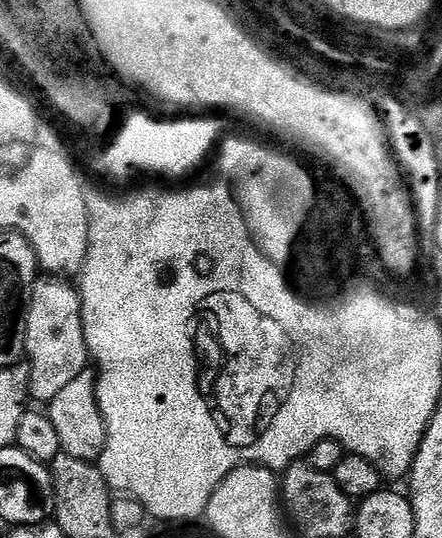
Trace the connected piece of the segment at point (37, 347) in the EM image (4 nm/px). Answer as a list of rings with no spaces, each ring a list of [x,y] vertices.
[[[45,275],[38,279],[33,285],[33,294],[27,315],[25,351],[29,367],[29,397],[32,400],[44,401],[44,403],[53,401],[67,383],[71,383],[77,375],[87,369],[91,361],[81,318],[81,295],[74,286],[72,289],[65,281],[68,280],[57,275]]]

